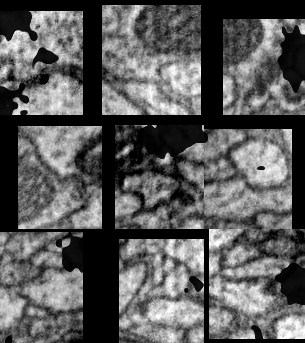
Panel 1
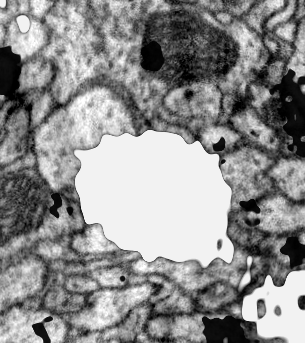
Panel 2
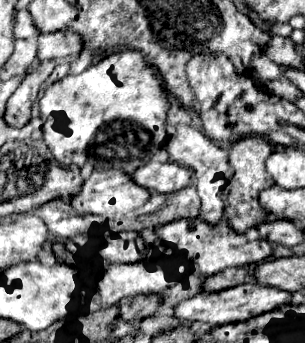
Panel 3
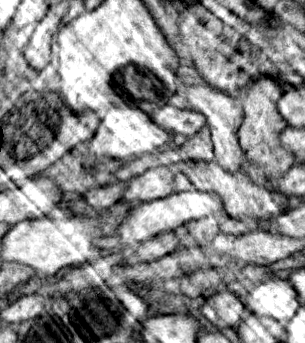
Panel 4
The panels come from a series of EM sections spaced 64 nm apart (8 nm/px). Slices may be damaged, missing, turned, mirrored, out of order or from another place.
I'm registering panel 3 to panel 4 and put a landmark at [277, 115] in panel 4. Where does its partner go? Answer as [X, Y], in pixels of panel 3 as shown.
[266, 174]

